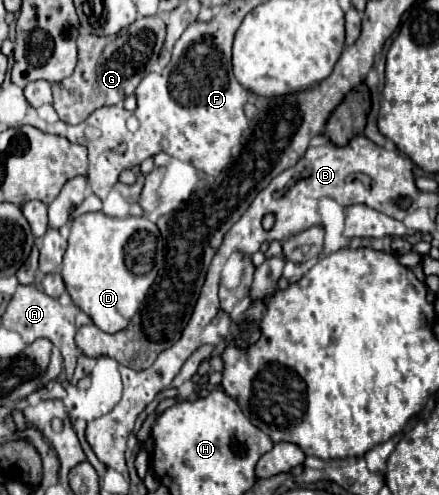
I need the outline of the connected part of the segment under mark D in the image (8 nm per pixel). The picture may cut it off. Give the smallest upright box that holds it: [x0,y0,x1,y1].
[61,212,163,334]

